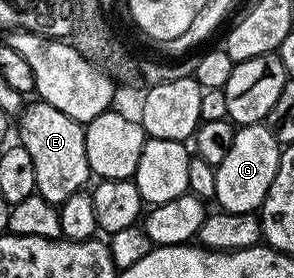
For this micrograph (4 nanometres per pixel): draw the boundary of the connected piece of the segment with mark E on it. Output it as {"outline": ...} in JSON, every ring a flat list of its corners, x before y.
{"outline":[[34,100,31,106,29,103,22,113,17,115,16,138,28,152,28,156,32,156,32,169,36,171,36,192,44,200,61,204,64,200,68,200,68,196,83,189,87,185,86,181,91,181,92,175,86,147,86,127,83,123,72,120,72,116,64,116,64,112,60,112,60,108,52,108,52,104,41,100]]}

